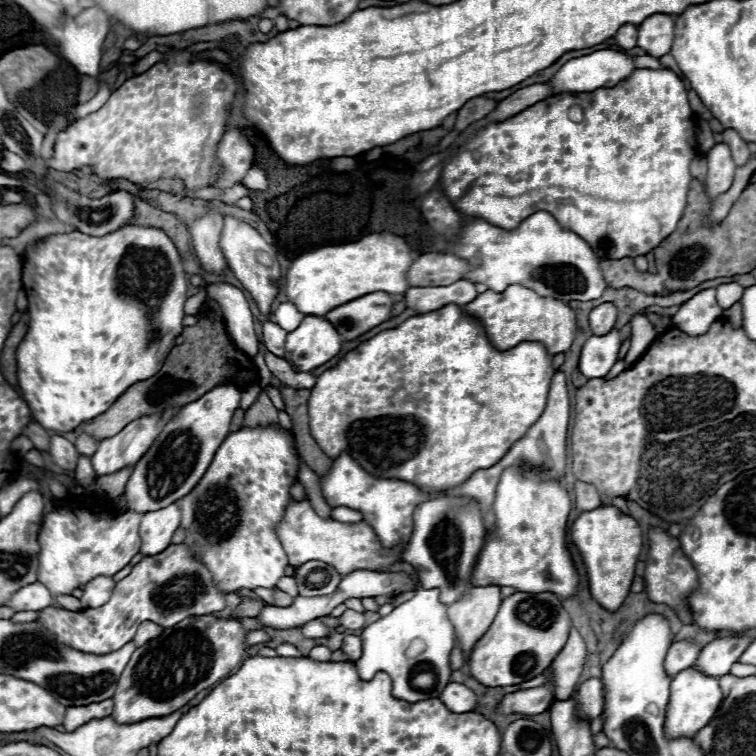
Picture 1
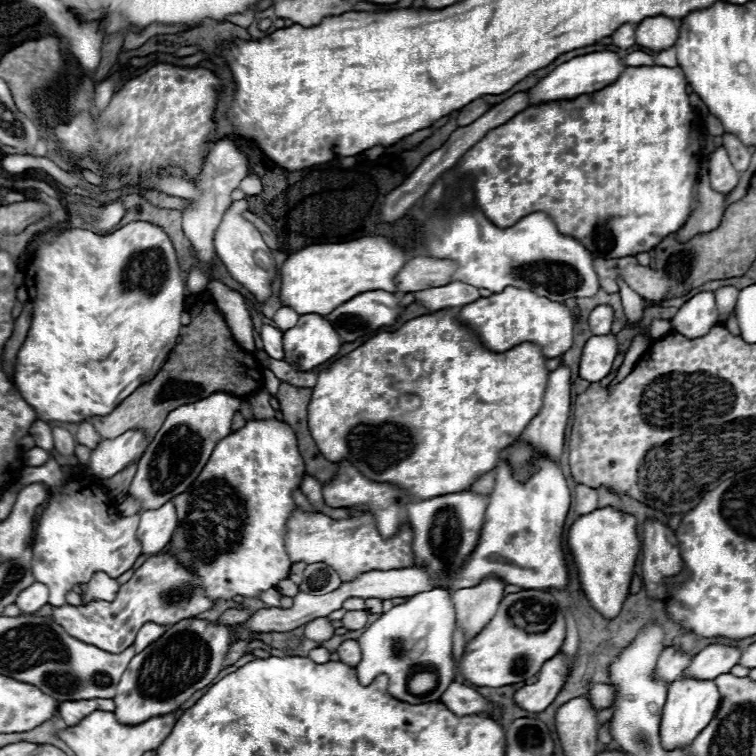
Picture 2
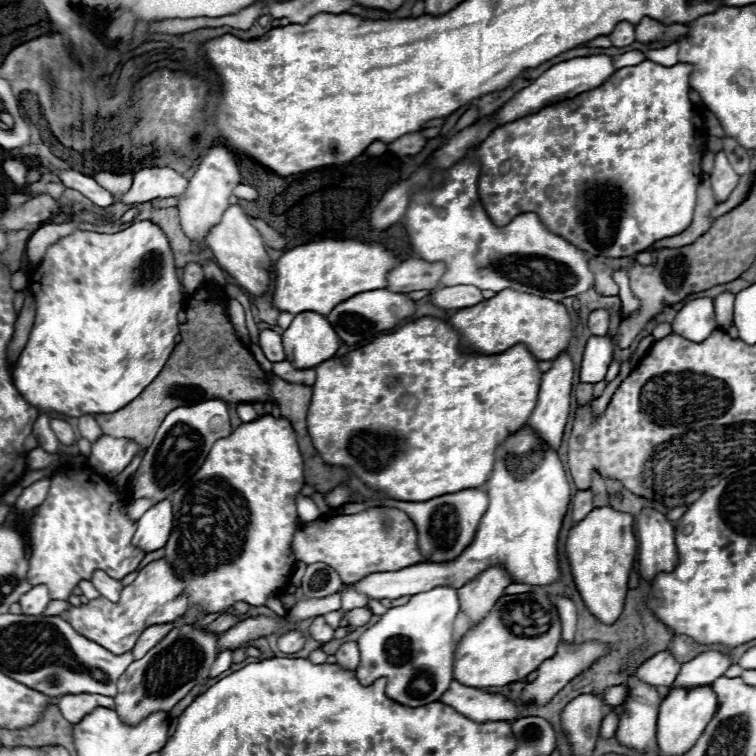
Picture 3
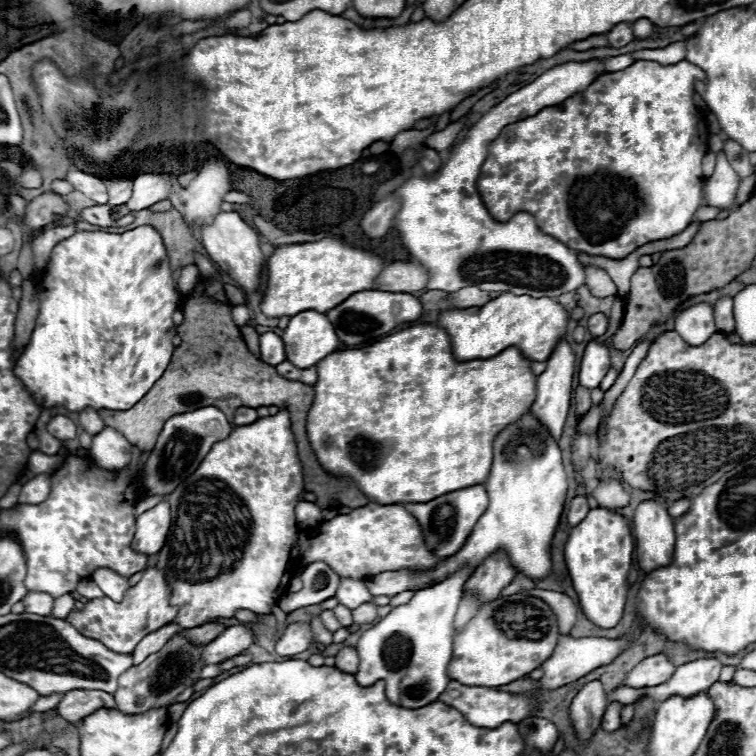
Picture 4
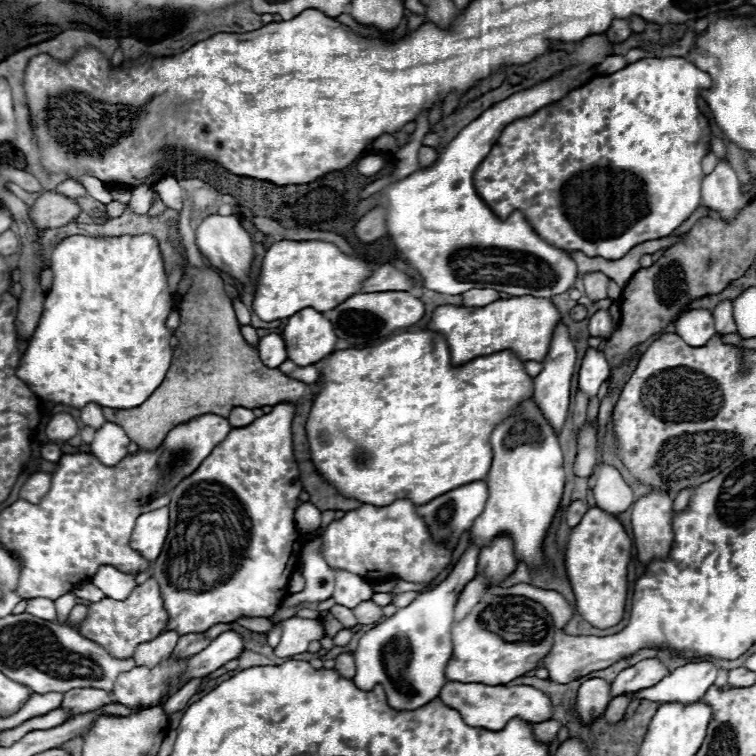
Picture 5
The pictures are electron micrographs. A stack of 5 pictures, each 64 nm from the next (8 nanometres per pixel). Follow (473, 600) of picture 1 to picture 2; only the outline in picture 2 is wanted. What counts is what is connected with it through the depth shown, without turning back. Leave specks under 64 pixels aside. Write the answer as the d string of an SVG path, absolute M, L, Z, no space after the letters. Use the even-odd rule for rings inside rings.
M486 578L472 588L460 588L452 594L456 624L464 630L466 642L470 642L492 620L504 598L504 582L498 578Z

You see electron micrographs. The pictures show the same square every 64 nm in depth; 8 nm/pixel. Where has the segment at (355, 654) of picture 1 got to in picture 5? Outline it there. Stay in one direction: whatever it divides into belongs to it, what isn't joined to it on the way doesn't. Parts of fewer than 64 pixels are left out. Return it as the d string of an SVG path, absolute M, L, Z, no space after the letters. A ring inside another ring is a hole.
M344 652L336 658L336 670L344 676L344 678L352 678L356 674L356 662L354 662L354 654Z

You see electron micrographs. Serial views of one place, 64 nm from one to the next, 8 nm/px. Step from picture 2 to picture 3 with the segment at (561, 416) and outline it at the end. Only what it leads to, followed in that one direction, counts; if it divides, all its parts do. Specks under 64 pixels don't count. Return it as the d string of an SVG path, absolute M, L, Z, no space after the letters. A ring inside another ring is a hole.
M562 352L558 358L554 358L554 366L544 372L542 378L542 386L540 386L540 396L538 396L538 404L528 420L528 426L532 426L532 430L536 432L536 436L540 440L544 440L552 450L560 448L562 442L562 434L564 434L564 426L570 414L572 394L572 360L566 352Z

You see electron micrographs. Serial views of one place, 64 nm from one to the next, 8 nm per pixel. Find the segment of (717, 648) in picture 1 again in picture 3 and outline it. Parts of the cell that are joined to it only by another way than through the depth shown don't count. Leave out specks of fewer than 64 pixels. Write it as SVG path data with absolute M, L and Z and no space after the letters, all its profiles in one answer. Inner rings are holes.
M708 650L698 654L694 660L686 662L680 668L678 680L674 680L674 684L670 688L676 686L684 686L684 688L692 688L692 686L702 686L702 684L712 684L716 678L720 678L730 666L732 666L732 656L724 654L720 650Z

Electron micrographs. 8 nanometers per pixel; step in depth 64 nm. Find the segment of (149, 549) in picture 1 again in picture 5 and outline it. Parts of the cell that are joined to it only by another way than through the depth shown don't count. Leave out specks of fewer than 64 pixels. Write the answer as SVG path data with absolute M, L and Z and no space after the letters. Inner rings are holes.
M168 506L144 512L136 520L130 546L146 560L156 560L168 534Z

